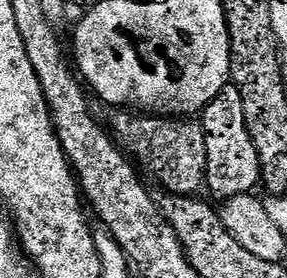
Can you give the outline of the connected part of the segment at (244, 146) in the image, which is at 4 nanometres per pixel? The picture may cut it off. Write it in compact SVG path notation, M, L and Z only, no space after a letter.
M229 84L225 89L213 99L212 102L206 104L205 109L200 111L201 130L199 126L199 134L203 139L203 153L205 156L205 181L204 185L209 186L209 190L218 200L226 198L234 198L240 194L253 194L256 191L257 178L262 177L263 171L261 161L257 155L255 144L249 135L249 129L245 123L245 113L243 112L243 100L237 87Z

